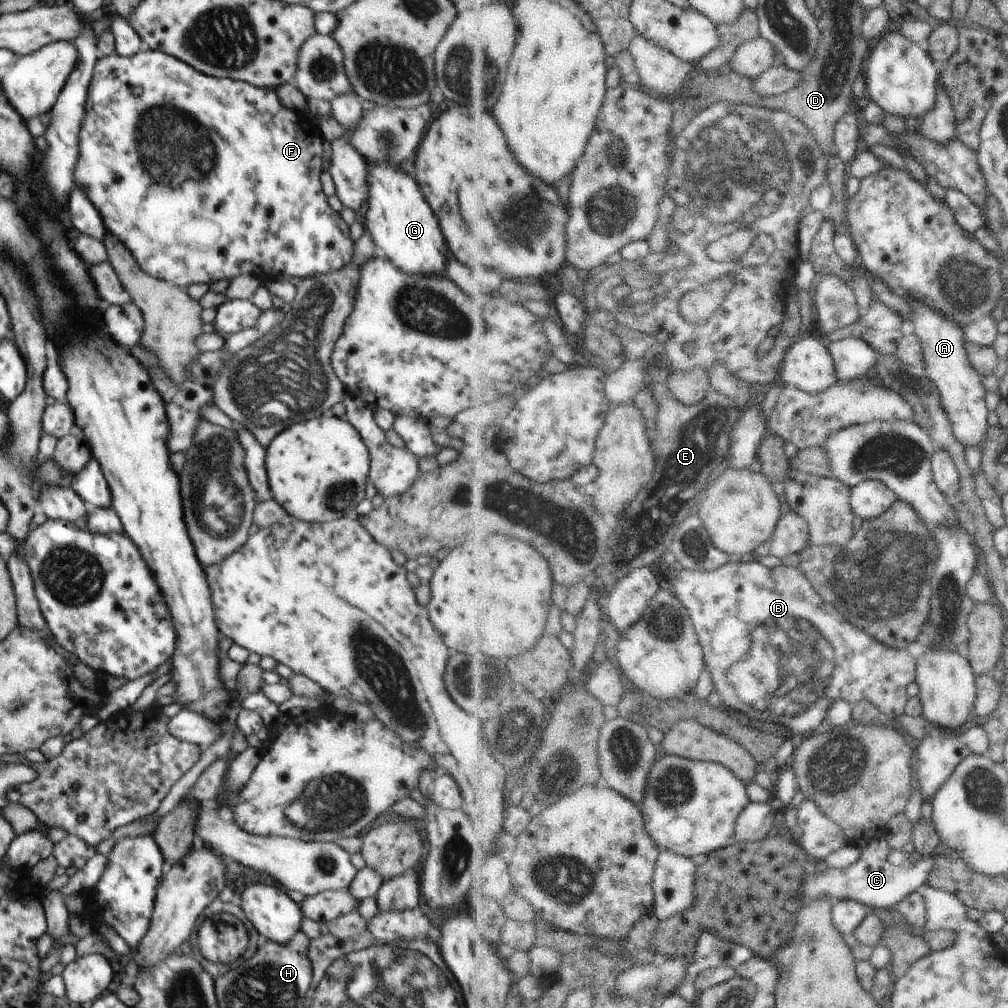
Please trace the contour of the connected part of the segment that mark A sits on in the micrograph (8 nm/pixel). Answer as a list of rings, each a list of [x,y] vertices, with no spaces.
[[[910,302],[914,308],[912,322],[915,323],[915,334],[920,338],[923,347],[923,364],[926,376],[936,384],[942,408],[952,424],[954,438],[966,446],[980,446],[986,442],[988,432],[988,408],[986,406],[987,391],[982,386],[983,378],[972,367],[967,355],[966,333],[958,323],[944,318],[938,310],[928,308],[924,302]]]

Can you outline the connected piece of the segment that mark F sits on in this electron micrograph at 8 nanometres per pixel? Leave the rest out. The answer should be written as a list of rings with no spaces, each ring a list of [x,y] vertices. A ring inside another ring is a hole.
[[[145,47],[130,57],[118,56],[116,53],[110,54],[110,56],[100,55],[93,69],[85,108],[86,114],[82,122],[82,130],[80,130],[79,158],[76,162],[76,170],[74,170],[76,185],[88,194],[90,202],[100,214],[105,229],[110,230],[132,252],[140,269],[148,272],[153,278],[170,282],[184,290],[192,284],[210,285],[223,278],[232,281],[242,274],[252,274],[264,284],[276,275],[304,279],[317,273],[334,272],[348,266],[348,262],[352,260],[355,242],[350,237],[350,225],[346,224],[339,214],[332,210],[327,202],[328,196],[324,195],[321,186],[323,133],[319,125],[316,126],[305,113],[288,110],[282,106],[274,89],[259,88],[230,78],[207,76],[178,58],[169,56],[160,50],[151,50]],[[206,132],[212,140],[210,162],[208,162]],[[214,152],[216,152],[216,168],[214,168],[216,174],[206,176],[208,170],[214,166]],[[188,156],[192,156],[190,178],[194,178],[194,180],[188,180],[188,176],[186,176]]]

